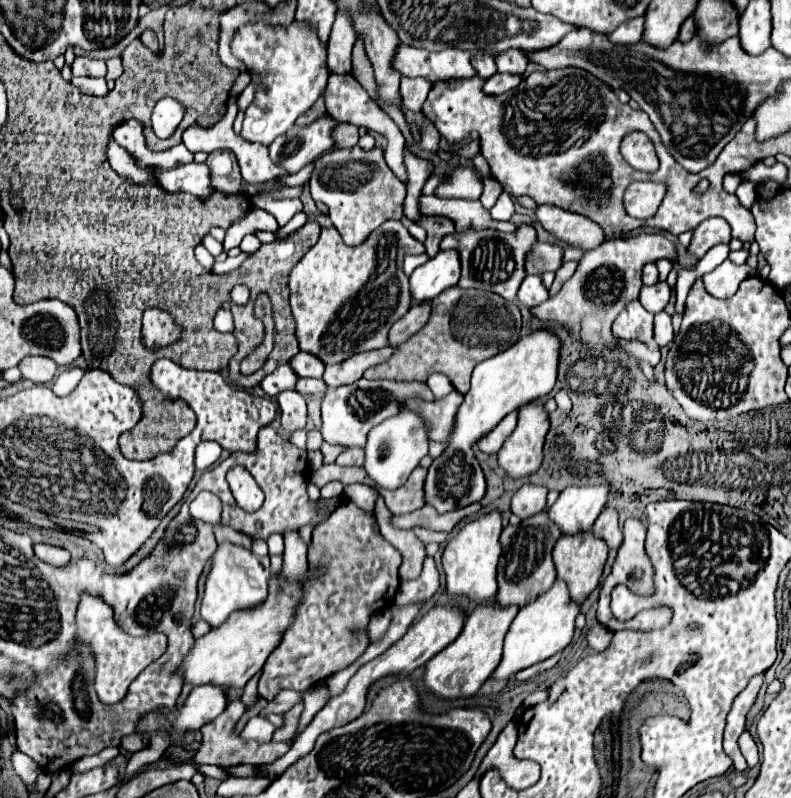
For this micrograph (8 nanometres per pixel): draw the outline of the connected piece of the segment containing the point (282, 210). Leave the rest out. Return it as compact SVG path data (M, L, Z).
M257 194L256 196L250 196L249 201L250 204L252 204L252 208L270 212L270 214L276 218L276 222L278 222L280 228L282 228L296 212L303 210L303 205L299 198L276 200L276 198Z

